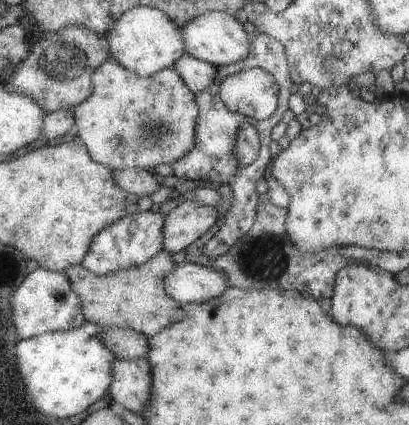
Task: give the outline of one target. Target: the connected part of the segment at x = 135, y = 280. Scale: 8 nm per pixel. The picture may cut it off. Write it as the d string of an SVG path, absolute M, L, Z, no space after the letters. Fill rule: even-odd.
M162 251L145 264L121 268L110 274L96 274L84 268L82 264L75 264L69 266L65 274L70 278L71 286L83 304L86 321L99 324L103 328L111 326L135 330L149 338L188 316L181 304L165 290L165 278L176 266L171 256L169 252Z

